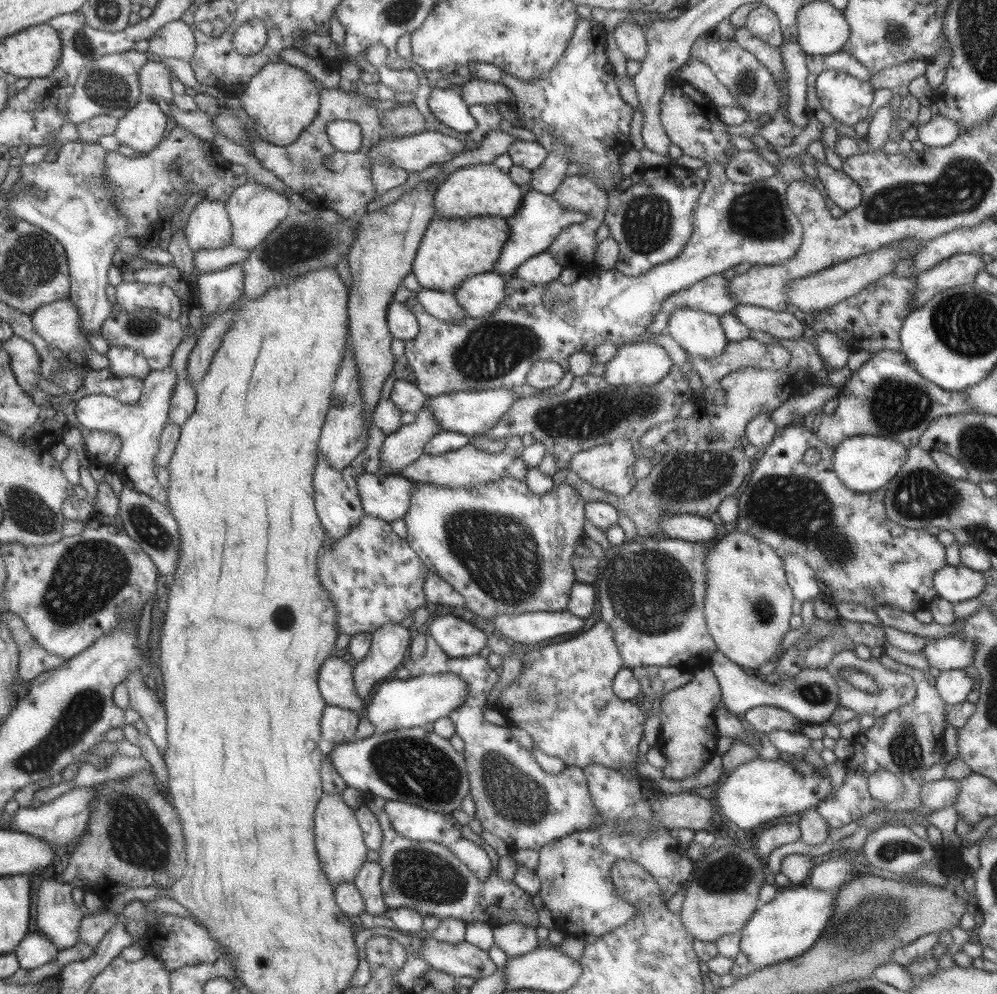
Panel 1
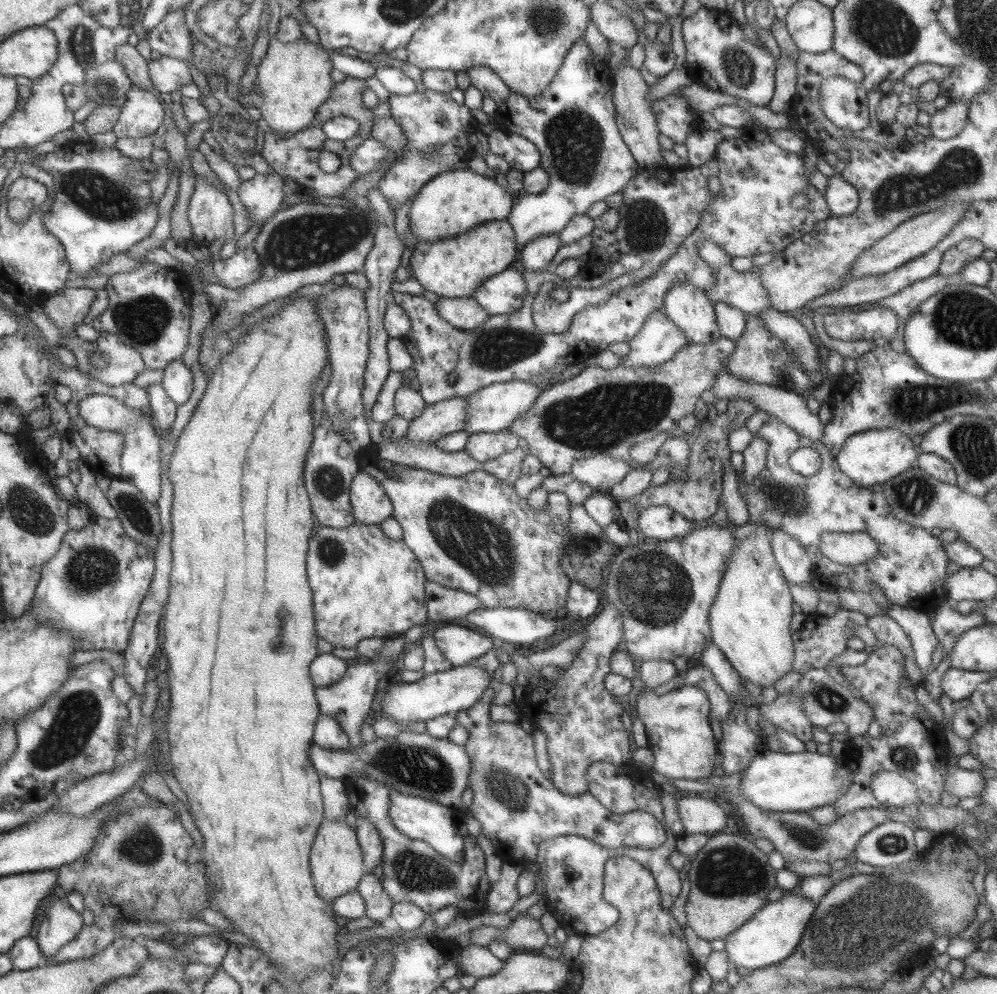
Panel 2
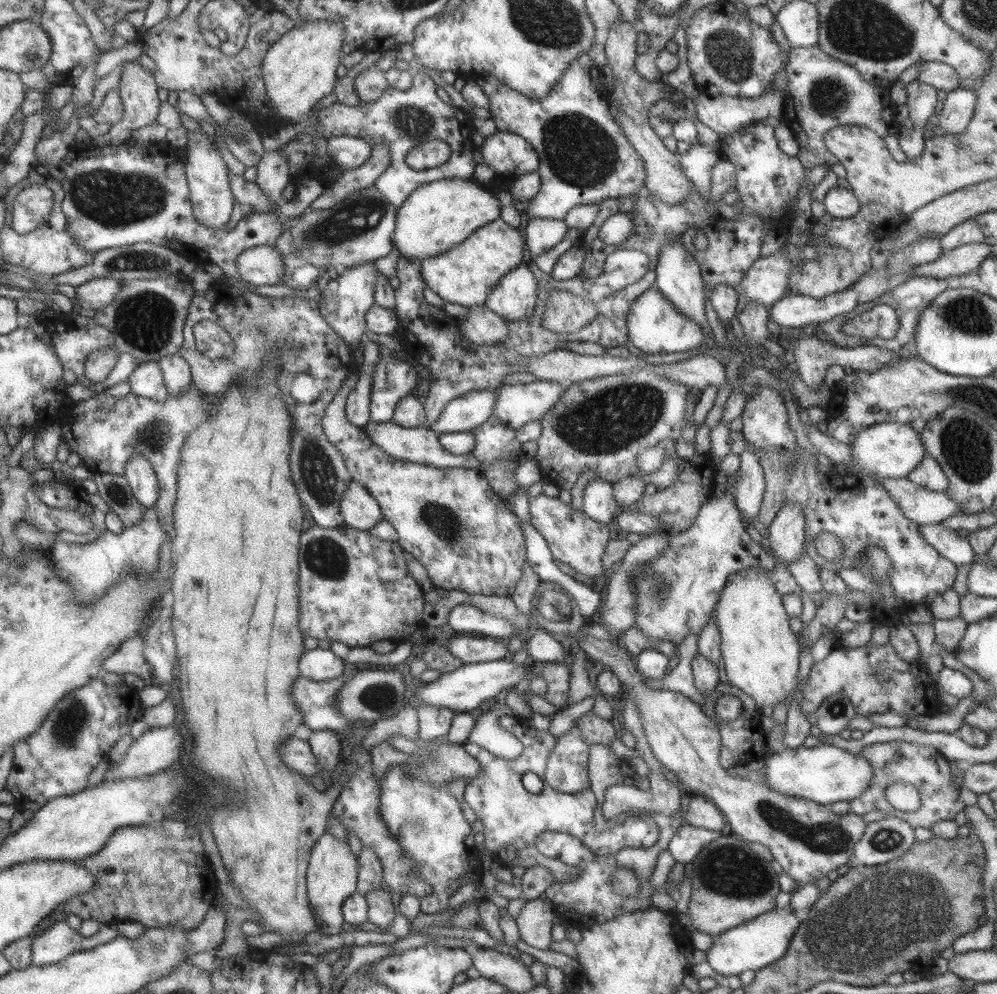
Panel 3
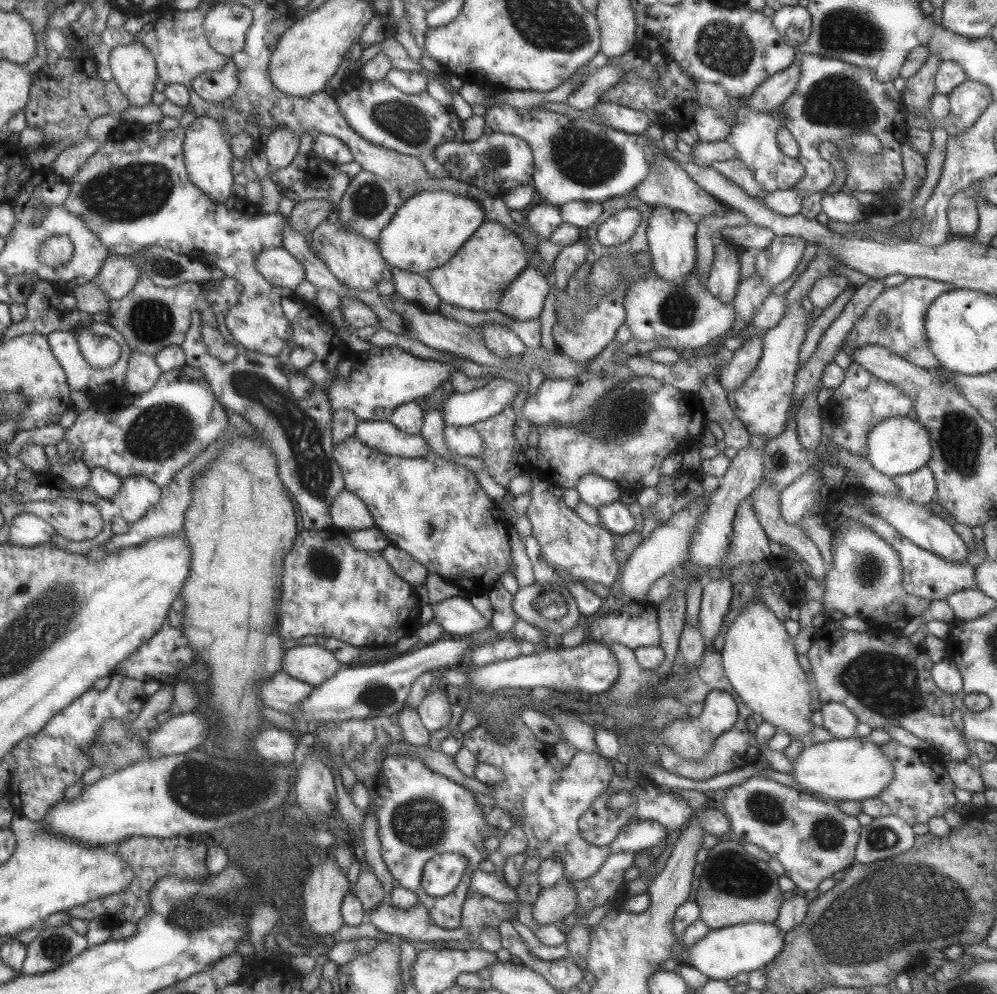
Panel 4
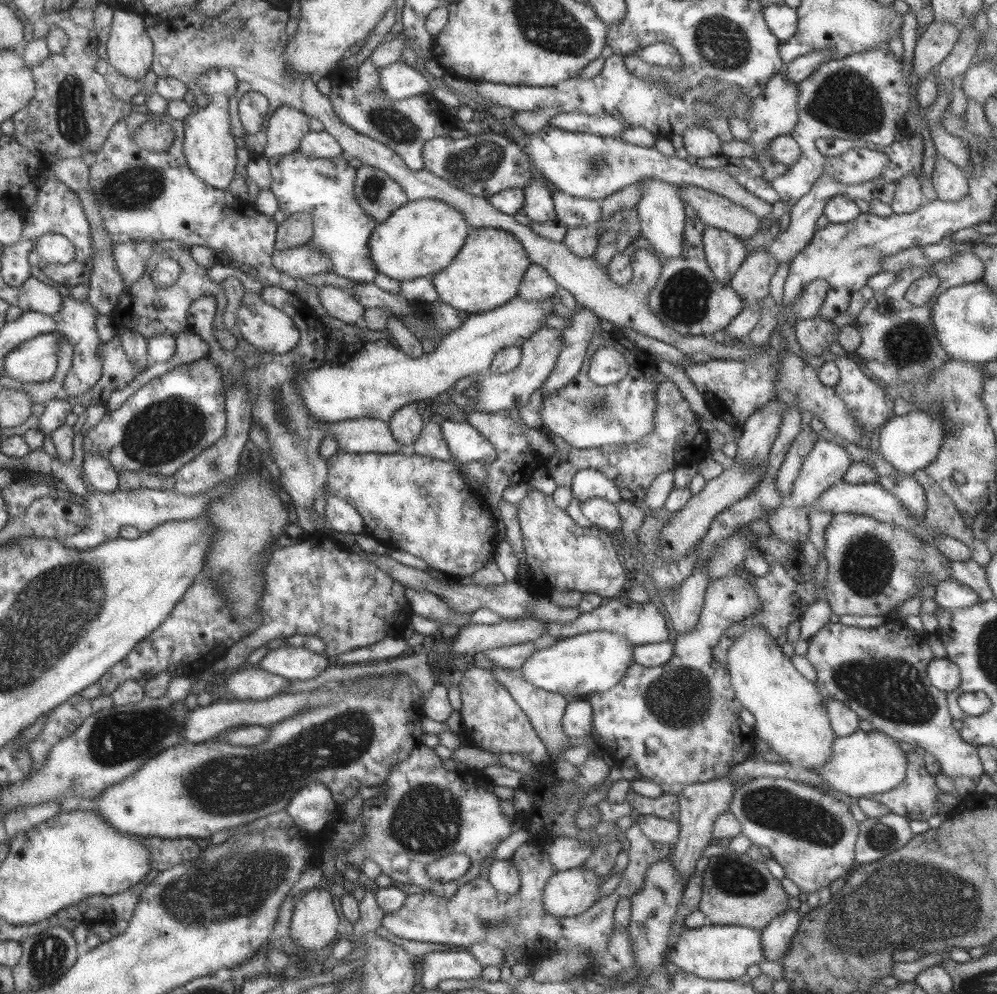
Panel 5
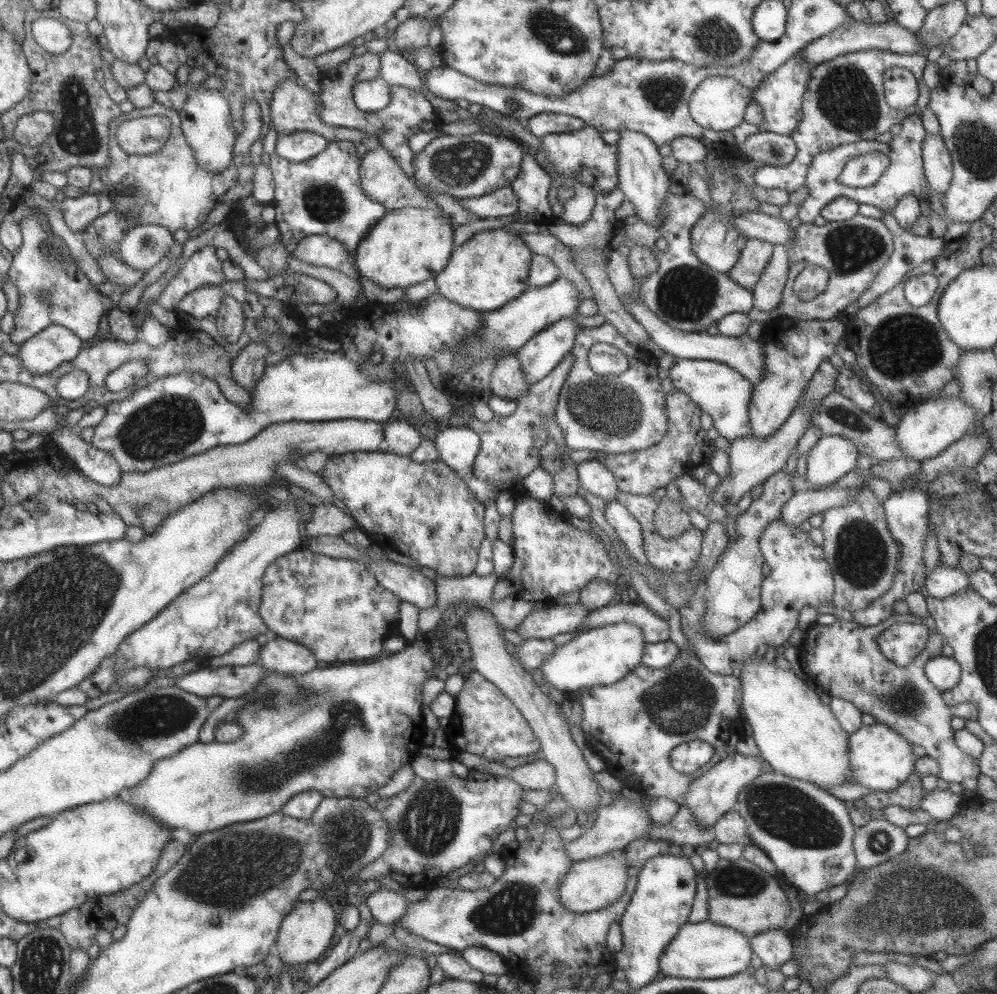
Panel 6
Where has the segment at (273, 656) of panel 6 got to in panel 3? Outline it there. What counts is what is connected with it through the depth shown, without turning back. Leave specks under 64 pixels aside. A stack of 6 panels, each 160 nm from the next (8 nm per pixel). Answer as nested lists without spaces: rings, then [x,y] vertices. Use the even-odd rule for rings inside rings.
[[[317,647],[303,651],[298,658],[297,668],[299,677],[321,682],[337,678],[349,667],[333,652]]]

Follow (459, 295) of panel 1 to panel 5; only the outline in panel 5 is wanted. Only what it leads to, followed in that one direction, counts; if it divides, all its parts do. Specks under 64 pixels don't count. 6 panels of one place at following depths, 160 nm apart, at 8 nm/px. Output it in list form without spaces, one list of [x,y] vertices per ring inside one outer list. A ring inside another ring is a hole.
[[[531,263],[523,273],[517,297],[530,301],[551,299],[555,296],[557,287],[553,278],[539,264]]]

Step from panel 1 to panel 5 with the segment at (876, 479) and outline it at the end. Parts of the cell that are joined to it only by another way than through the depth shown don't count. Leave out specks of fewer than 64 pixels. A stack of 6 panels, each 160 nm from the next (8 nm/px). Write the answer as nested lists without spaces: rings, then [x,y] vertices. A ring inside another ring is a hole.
[[[912,410],[905,415],[893,416],[882,425],[877,453],[893,468],[909,475],[917,469],[924,469],[937,456],[945,435],[944,420],[939,415]]]

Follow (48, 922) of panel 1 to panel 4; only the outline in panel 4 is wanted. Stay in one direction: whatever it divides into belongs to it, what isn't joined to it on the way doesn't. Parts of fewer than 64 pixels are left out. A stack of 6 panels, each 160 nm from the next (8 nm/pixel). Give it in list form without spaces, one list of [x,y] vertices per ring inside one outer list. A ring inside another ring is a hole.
[[[69,925],[39,926],[39,932],[26,946],[20,974],[49,972],[88,947],[86,938]]]

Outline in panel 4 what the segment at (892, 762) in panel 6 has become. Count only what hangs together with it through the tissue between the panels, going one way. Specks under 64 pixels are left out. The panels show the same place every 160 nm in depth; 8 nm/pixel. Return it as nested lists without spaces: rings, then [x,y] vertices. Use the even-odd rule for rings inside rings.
[[[832,738],[804,746],[793,761],[790,772],[797,784],[822,797],[842,801],[861,801],[878,796],[894,780],[893,763],[882,748],[866,738]]]

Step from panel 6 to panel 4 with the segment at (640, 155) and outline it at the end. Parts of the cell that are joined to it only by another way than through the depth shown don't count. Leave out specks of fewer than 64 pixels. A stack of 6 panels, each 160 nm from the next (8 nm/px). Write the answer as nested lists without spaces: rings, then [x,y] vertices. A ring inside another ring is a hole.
[[[654,205],[647,222],[646,241],[652,266],[656,273],[673,284],[680,285],[684,276],[695,265],[696,223],[687,213],[663,205]]]

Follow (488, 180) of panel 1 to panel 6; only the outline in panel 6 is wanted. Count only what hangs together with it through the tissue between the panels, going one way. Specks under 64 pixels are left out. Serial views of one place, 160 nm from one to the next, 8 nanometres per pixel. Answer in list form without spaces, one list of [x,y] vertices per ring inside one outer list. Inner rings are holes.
[[[405,207],[385,213],[357,245],[354,268],[361,280],[372,280],[379,288],[404,288],[434,277],[446,264],[453,250],[455,226],[448,217],[434,210]]]

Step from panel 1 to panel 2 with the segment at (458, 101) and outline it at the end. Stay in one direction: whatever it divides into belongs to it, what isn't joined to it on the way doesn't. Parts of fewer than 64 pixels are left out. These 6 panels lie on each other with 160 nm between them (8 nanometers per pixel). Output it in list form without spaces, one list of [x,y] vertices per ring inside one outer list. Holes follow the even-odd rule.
[[[423,90],[413,94],[388,94],[389,116],[399,125],[406,138],[403,158],[385,171],[376,184],[377,190],[394,213],[399,206],[429,179],[447,171],[467,170],[468,162],[476,150],[467,142],[471,133],[477,132],[477,122],[463,103],[454,102],[448,94]]]

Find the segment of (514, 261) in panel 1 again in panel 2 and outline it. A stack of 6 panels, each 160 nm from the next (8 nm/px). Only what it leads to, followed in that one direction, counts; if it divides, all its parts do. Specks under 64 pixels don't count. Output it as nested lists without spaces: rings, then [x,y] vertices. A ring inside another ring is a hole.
[[[582,38],[571,45],[545,91],[533,97],[521,96],[507,89],[507,86],[490,68],[474,66],[467,69],[466,73],[470,83],[481,92],[481,95],[495,102],[497,108],[492,120],[497,124],[497,129],[530,140],[529,142],[539,152],[539,167],[548,176],[547,186],[541,192],[526,193],[524,197],[519,197],[515,204],[512,204],[506,220],[514,233],[515,250],[520,249],[531,238],[541,236],[541,234],[558,234],[573,216],[586,214],[594,202],[602,203],[609,194],[623,190],[638,171],[639,167],[617,129],[615,106],[611,99],[613,86],[610,71],[603,60],[593,56]]]

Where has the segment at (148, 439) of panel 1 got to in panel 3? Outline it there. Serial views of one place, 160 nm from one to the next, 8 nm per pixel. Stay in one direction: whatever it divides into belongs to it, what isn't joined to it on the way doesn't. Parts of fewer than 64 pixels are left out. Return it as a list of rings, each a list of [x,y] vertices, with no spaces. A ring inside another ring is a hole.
[[[134,456],[125,463],[123,475],[137,502],[143,507],[153,507],[158,499],[158,482],[149,461]]]

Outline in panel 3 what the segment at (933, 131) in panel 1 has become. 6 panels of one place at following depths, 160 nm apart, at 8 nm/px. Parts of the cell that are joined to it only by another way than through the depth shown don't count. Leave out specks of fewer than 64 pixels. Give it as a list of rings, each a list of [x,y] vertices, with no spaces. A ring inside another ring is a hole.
[[[958,87],[951,90],[947,93],[941,114],[937,117],[939,119],[937,126],[947,135],[965,131],[973,117],[975,103],[977,103],[977,96],[974,89],[965,90]]]

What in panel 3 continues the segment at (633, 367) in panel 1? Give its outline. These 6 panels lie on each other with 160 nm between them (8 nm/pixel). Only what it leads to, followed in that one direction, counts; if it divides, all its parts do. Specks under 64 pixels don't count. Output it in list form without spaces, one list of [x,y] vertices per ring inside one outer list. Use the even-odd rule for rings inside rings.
[[[655,287],[642,292],[631,301],[626,318],[628,341],[645,354],[669,354],[669,352],[685,352],[692,348],[698,350],[709,341],[701,332],[701,325],[693,322],[675,305],[665,298],[665,295]]]

